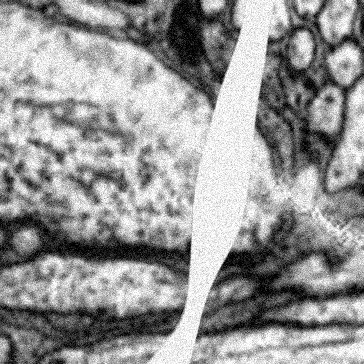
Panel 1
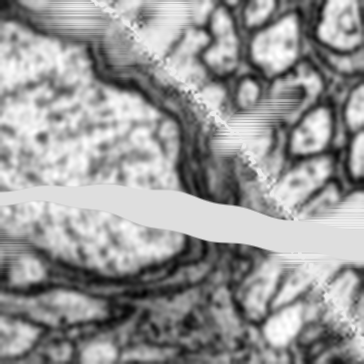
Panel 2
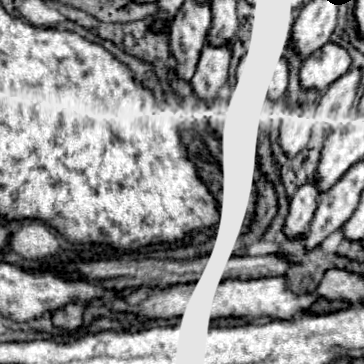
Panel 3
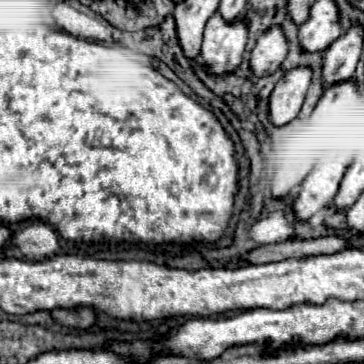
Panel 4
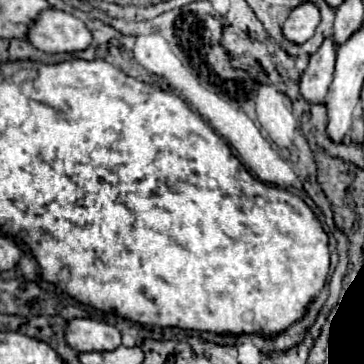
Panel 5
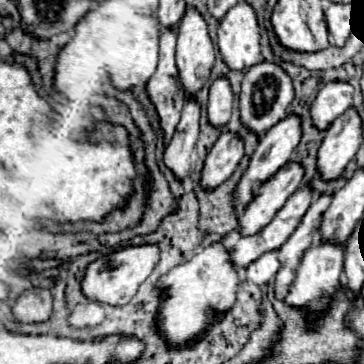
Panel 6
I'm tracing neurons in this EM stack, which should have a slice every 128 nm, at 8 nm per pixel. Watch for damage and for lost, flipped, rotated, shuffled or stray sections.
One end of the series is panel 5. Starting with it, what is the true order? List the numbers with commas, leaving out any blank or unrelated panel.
5, 1, 4, 3, 2, 6

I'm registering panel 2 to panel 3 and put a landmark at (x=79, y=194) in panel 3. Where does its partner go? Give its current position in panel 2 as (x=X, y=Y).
(x=78, y=228)

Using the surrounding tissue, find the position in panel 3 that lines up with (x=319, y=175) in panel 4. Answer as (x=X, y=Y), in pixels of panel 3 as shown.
(x=343, y=184)

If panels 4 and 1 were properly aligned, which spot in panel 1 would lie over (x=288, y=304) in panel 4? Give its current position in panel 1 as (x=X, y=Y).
(x=313, y=298)

